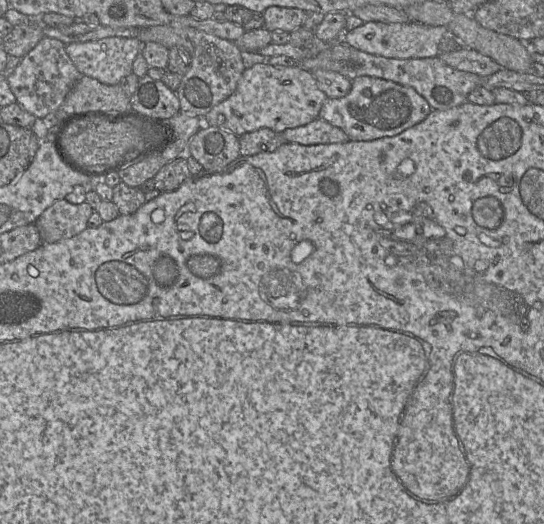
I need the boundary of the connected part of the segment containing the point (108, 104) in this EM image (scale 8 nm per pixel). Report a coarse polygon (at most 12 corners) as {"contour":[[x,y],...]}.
{"contour":[[81,75],[50,116],[57,128],[77,115],[123,112],[119,84]]}

